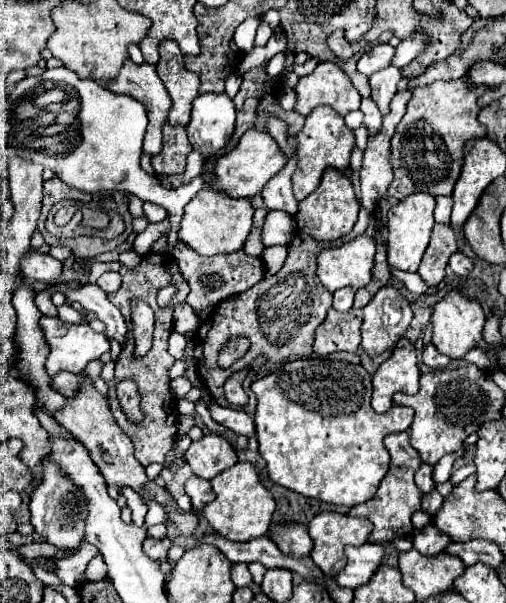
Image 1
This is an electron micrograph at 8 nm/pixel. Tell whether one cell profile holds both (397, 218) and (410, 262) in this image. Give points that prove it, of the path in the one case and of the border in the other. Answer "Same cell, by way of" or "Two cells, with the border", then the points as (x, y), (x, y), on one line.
Same cell, by way of (407, 240)

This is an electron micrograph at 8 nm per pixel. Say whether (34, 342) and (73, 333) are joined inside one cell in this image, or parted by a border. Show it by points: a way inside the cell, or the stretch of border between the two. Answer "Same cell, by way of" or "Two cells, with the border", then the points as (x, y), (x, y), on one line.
Two cells, with the border (43, 316), (41, 316), (39, 328), (41, 328), (43, 338), (45, 338), (45, 342), (49, 347), (45, 370), (50, 377)

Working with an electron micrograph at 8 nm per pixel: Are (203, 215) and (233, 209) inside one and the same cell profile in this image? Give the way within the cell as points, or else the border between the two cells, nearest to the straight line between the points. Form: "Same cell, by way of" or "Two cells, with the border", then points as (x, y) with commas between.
Same cell, by way of (219, 223)

